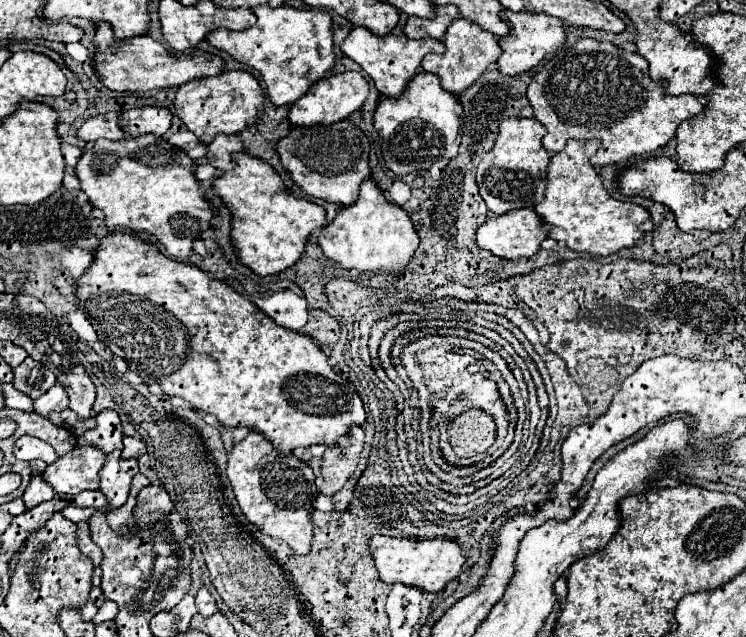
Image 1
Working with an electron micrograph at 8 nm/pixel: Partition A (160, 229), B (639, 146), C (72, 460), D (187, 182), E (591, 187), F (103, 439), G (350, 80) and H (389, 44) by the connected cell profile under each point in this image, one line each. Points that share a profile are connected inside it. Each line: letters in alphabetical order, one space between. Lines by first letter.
A D
B
C
E
F
G
H

